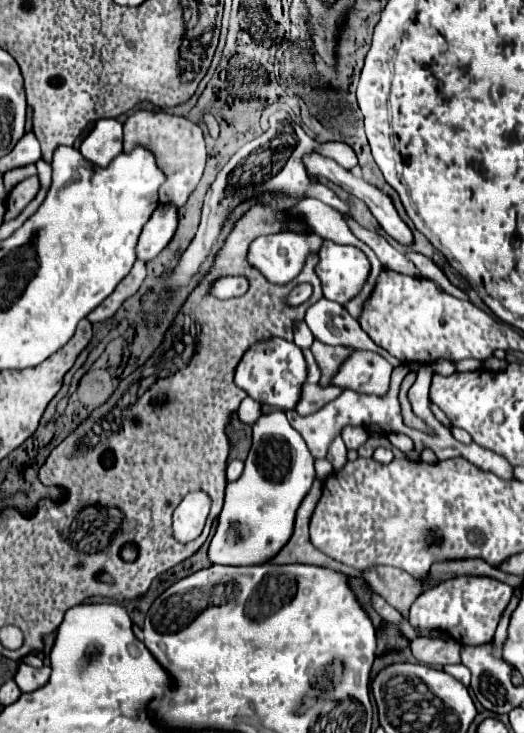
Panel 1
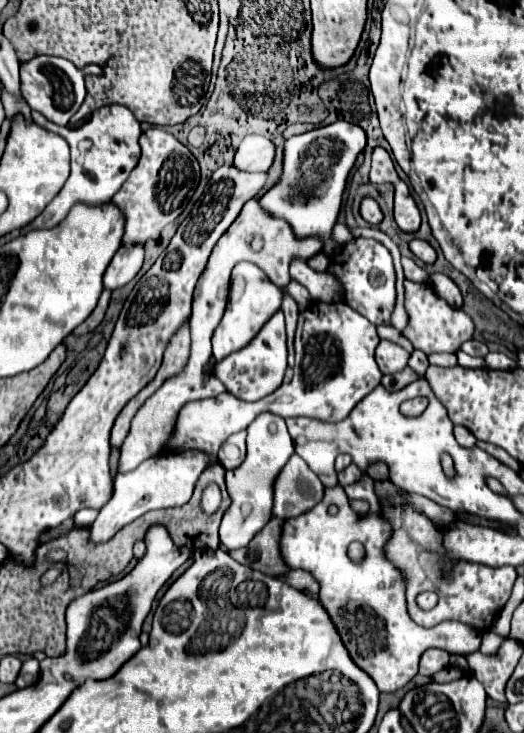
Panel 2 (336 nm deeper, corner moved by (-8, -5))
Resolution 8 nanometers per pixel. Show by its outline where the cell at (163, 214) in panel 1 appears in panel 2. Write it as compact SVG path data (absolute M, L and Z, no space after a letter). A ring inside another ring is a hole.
M124 244L116 252L116 256L112 258L112 262L104 274L104 286L108 290L126 286L140 272L142 264L144 264L144 246Z

